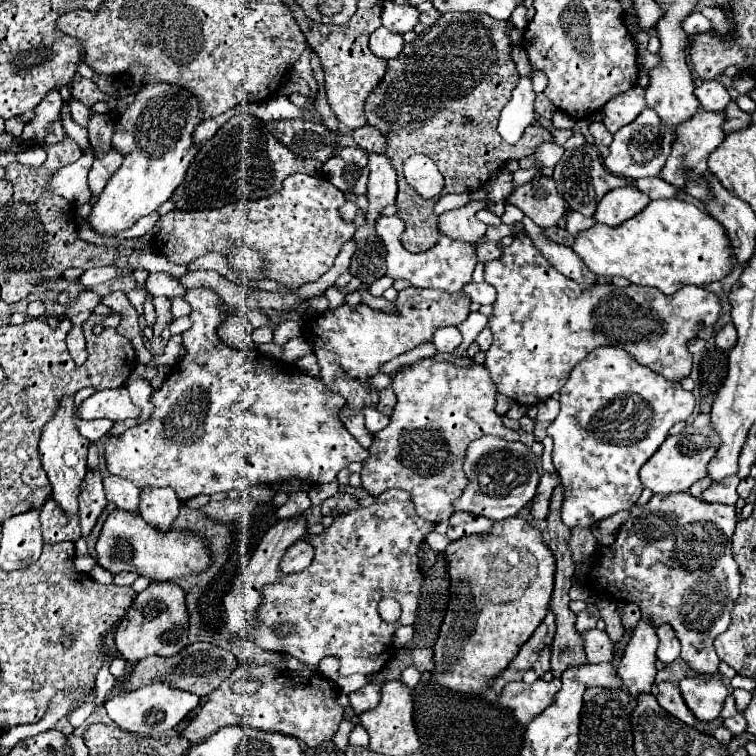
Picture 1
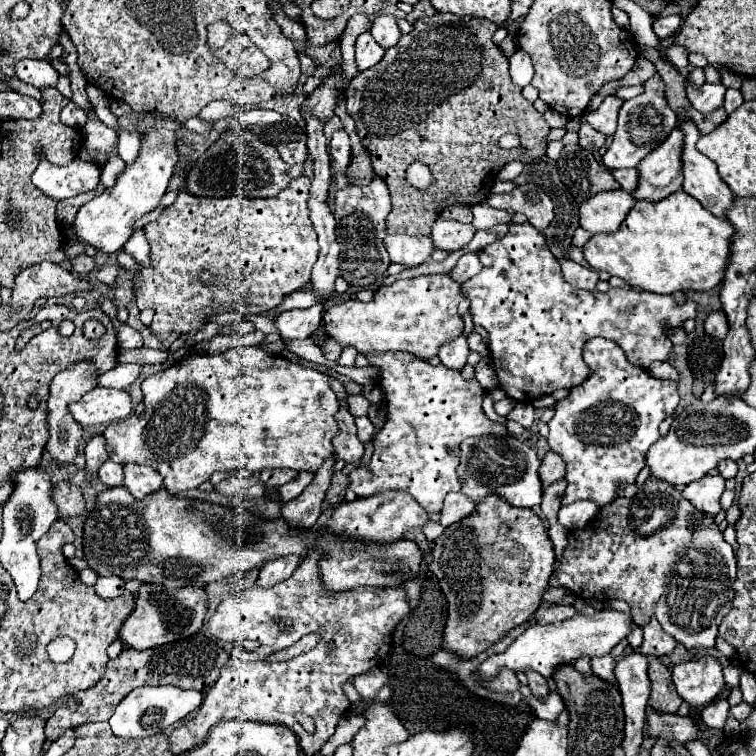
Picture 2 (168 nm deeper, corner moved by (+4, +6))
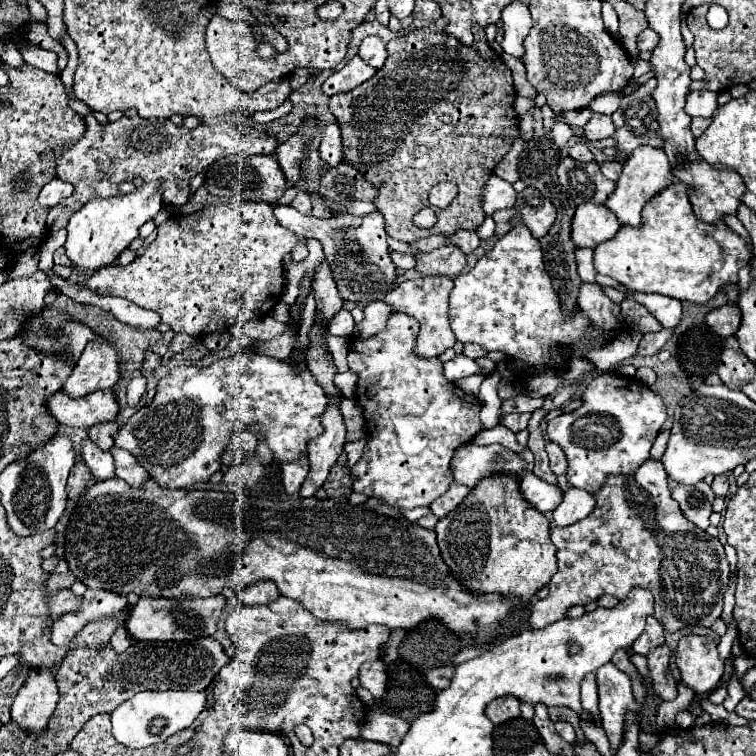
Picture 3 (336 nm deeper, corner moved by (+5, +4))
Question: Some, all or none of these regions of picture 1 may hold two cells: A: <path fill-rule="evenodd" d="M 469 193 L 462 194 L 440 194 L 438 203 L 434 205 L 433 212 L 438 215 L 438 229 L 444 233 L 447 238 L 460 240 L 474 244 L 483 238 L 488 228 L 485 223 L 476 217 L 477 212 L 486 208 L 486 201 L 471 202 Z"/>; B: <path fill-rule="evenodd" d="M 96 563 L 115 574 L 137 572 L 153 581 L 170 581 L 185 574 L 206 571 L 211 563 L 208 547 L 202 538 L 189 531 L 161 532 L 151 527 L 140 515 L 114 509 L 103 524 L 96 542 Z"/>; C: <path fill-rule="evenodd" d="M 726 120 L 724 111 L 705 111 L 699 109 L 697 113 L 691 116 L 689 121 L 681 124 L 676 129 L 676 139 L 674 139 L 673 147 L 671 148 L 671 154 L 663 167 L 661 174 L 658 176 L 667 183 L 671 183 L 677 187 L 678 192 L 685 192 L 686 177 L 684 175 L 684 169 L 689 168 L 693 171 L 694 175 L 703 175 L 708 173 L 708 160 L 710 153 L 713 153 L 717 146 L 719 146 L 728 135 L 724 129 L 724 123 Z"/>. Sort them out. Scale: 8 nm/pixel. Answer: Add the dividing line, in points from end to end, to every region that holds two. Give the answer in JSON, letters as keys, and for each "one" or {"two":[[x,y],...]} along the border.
{"A":{"two":[[470,202],[445,210],[438,216]]},"B":"one","C":"one"}

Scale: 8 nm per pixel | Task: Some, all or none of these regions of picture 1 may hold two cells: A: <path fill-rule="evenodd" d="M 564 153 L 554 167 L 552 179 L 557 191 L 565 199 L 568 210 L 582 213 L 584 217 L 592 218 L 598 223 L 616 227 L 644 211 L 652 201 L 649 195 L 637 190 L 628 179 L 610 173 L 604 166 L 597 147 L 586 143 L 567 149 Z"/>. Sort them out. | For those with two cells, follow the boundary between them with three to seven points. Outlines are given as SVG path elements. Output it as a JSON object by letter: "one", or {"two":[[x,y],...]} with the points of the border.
{"A":{"two":[[630,182],[609,190],[598,202],[592,217]]}}

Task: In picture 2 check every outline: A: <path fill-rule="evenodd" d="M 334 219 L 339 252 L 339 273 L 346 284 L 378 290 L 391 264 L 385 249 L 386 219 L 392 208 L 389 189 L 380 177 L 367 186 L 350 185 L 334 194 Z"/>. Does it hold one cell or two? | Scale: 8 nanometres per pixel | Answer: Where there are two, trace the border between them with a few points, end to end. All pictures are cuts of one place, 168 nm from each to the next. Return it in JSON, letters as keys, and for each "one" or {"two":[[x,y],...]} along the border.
{"A":"one"}

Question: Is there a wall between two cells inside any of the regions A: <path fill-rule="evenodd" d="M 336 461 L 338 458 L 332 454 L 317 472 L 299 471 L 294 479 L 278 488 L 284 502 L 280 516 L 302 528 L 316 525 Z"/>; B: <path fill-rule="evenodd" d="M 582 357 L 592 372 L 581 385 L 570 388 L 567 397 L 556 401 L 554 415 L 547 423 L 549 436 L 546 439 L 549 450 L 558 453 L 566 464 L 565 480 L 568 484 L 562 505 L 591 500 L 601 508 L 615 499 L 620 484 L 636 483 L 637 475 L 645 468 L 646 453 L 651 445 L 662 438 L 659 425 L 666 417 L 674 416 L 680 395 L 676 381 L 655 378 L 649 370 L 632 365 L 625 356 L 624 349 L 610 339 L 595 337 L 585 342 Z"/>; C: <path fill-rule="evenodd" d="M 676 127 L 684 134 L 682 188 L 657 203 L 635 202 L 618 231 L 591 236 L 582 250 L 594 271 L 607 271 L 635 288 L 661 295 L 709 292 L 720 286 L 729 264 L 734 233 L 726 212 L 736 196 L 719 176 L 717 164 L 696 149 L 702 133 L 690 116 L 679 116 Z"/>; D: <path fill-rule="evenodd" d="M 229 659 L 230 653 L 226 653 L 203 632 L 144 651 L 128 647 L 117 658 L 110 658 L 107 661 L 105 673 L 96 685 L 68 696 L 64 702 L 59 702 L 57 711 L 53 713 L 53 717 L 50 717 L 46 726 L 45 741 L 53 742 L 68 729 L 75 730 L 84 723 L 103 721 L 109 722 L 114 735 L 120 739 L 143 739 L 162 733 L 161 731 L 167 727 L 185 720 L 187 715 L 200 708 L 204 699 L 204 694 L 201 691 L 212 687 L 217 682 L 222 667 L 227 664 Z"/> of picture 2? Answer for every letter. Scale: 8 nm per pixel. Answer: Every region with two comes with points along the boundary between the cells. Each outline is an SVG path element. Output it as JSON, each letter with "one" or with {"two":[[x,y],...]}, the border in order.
{"A":{"two":[[314,472],[308,485],[297,496],[284,503]]},"B":"one","C":{"two":[[681,188],[694,196],[714,215],[725,218]]},"D":{"two":[[200,692],[196,689],[180,688],[173,684],[137,686],[116,706],[108,721]]}}

